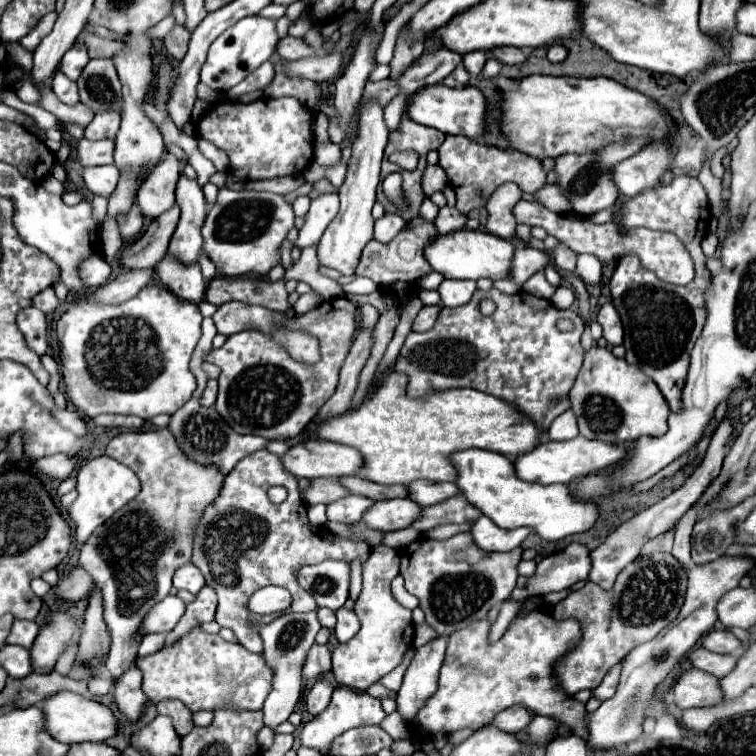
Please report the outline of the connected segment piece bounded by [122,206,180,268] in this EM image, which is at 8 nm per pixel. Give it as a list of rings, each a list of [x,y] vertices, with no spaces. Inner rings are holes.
[[[172,206],[164,214],[152,220],[148,230],[142,234],[140,240],[126,246],[122,252],[122,264],[126,268],[152,268],[156,266],[168,250],[170,236],[178,226],[178,206]]]

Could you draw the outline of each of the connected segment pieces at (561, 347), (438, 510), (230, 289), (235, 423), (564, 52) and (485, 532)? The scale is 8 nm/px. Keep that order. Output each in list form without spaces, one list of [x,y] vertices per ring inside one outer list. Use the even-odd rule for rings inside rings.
[[[492,288],[492,290],[476,290],[474,296],[472,296],[472,300],[470,300],[468,304],[458,306],[458,308],[442,308],[440,314],[438,314],[438,322],[434,324],[432,330],[428,330],[428,332],[410,332],[408,338],[406,338],[406,342],[404,342],[404,346],[402,346],[402,350],[400,350],[400,356],[398,356],[394,368],[396,368],[398,372],[404,372],[404,374],[410,378],[410,382],[408,382],[408,394],[410,394],[412,398],[418,398],[418,396],[422,396],[422,394],[428,394],[430,388],[432,388],[432,390],[446,390],[446,388],[452,388],[452,386],[466,386],[466,388],[474,388],[474,390],[486,392],[486,394],[490,394],[490,396],[496,396],[496,398],[500,398],[500,400],[506,400],[506,402],[514,404],[520,412],[524,412],[532,422],[536,422],[538,430],[542,432],[542,440],[544,440],[544,438],[546,438],[546,432],[548,432],[548,426],[552,424],[552,420],[570,408],[568,390],[574,386],[574,378],[578,376],[578,370],[580,370],[582,358],[584,358],[584,350],[582,350],[582,346],[580,346],[580,336],[582,336],[582,332],[584,332],[584,320],[582,320],[574,310],[556,310],[548,300],[536,298],[536,296],[528,294],[528,292],[502,294],[502,292],[496,290],[496,288]],[[482,298],[492,298],[492,300],[496,302],[496,312],[494,312],[492,316],[482,316],[482,314],[480,314],[478,302],[480,302]],[[562,318],[570,318],[570,320],[576,324],[576,328],[574,328],[572,332],[560,332],[560,330],[556,328],[556,322],[562,320]],[[554,396],[560,398],[558,404],[552,404],[552,398],[554,398]]]
[[[456,494],[454,498],[448,498],[446,502],[438,502],[434,506],[426,506],[422,510],[422,518],[412,522],[412,528],[418,532],[428,532],[434,526],[440,524],[462,524],[462,522],[474,522],[480,516],[480,512],[466,502],[464,496]]]
[[[220,274],[214,276],[206,288],[206,302],[222,306],[232,300],[258,304],[280,312],[290,308],[284,278],[280,278],[278,282],[270,282],[266,278],[254,278],[254,276],[240,276],[240,278],[226,278]]]
[[[346,297],[324,301],[317,310],[295,315],[288,324],[289,328],[304,330],[318,338],[322,358],[314,366],[296,364],[274,340],[254,330],[230,336],[222,348],[206,356],[208,362],[222,368],[216,410],[236,432],[256,434],[266,440],[296,438],[334,394],[338,372],[358,330],[358,310]]]
[[[556,42],[556,44],[550,44],[548,46],[548,52],[546,54],[548,54],[548,60],[550,62],[562,62],[568,56],[568,48],[564,44],[558,44]]]
[[[480,516],[472,526],[474,542],[486,552],[510,552],[516,546],[520,546],[530,532],[532,532],[530,528],[502,530],[494,526],[494,522],[486,516]]]

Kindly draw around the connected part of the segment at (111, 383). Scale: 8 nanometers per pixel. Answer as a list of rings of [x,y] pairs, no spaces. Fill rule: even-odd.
[[[146,286],[134,298],[118,306],[92,302],[70,306],[56,324],[66,396],[76,406],[78,414],[86,418],[98,414],[134,414],[144,420],[156,414],[172,416],[196,390],[196,380],[188,370],[188,362],[200,338],[200,322],[202,314],[198,306],[178,300],[162,286]]]

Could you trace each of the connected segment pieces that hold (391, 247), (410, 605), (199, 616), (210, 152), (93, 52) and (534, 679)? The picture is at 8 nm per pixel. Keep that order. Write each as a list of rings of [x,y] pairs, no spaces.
[[[416,214],[412,220],[408,220],[406,228],[400,230],[392,242],[382,244],[378,240],[370,240],[366,244],[366,248],[362,250],[362,258],[360,258],[360,264],[356,268],[356,274],[372,278],[378,284],[378,288],[382,288],[382,290],[390,288],[394,282],[400,282],[400,280],[408,282],[408,280],[422,278],[422,276],[426,276],[432,270],[430,264],[426,262],[426,258],[422,256],[422,248],[424,248],[426,240],[434,238],[436,234],[438,232],[436,232],[434,224],[426,222],[420,214]]]
[[[402,576],[394,578],[394,582],[392,582],[392,594],[394,594],[394,598],[396,598],[404,608],[408,608],[408,610],[414,610],[414,608],[418,606],[418,598],[412,596],[412,594],[404,588]]]
[[[206,584],[196,594],[196,600],[186,606],[186,612],[180,618],[180,622],[176,624],[176,628],[172,632],[168,632],[166,644],[176,642],[180,636],[188,634],[194,626],[200,626],[204,622],[212,622],[214,620],[214,612],[216,612],[216,592],[214,592],[214,588],[210,588]]]
[[[200,140],[200,142],[198,142],[198,148],[200,148],[200,152],[202,152],[208,160],[214,162],[216,170],[220,170],[220,172],[226,172],[226,170],[228,170],[228,156],[226,156],[224,150],[216,148],[216,146],[214,146],[212,142],[208,142],[208,140]]]
[[[84,30],[78,38],[88,44],[90,58],[112,58],[118,50],[122,50],[122,44],[120,42],[100,38],[100,36],[96,36],[96,34],[88,32],[88,30]]]
[[[532,610],[528,616],[516,616],[508,626],[506,634],[490,642],[490,622],[472,622],[466,630],[458,630],[448,638],[446,658],[440,670],[440,686],[432,698],[426,700],[422,710],[410,722],[412,730],[426,736],[438,732],[452,734],[456,730],[472,728],[478,730],[494,720],[494,716],[514,704],[524,704],[534,714],[558,718],[558,722],[572,728],[574,734],[584,736],[584,704],[566,696],[562,686],[556,682],[554,666],[570,650],[582,642],[582,626],[576,618],[554,620],[550,612]]]

